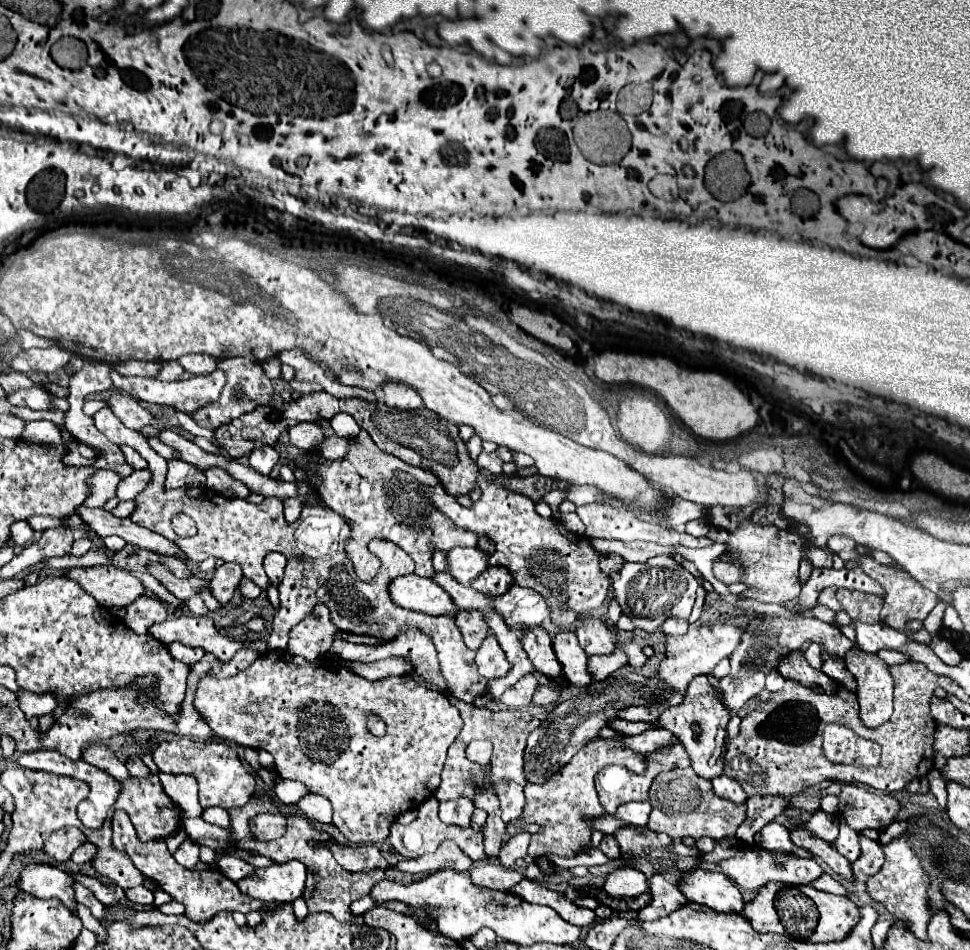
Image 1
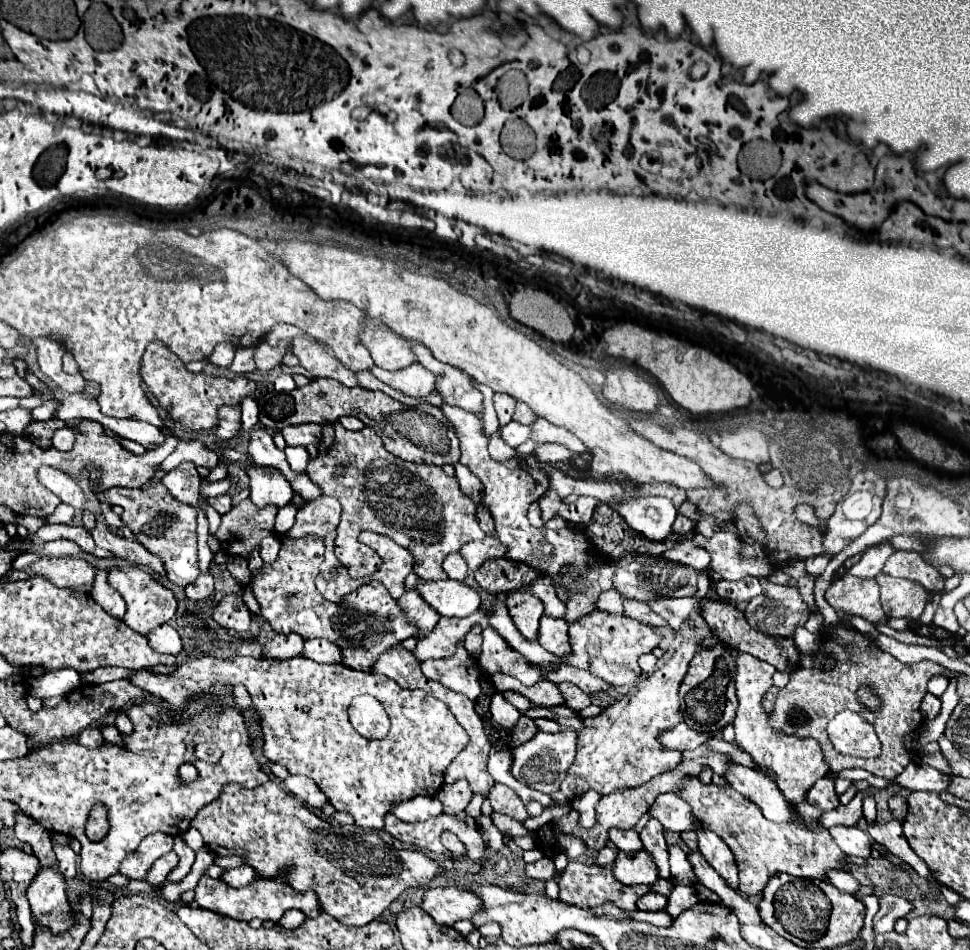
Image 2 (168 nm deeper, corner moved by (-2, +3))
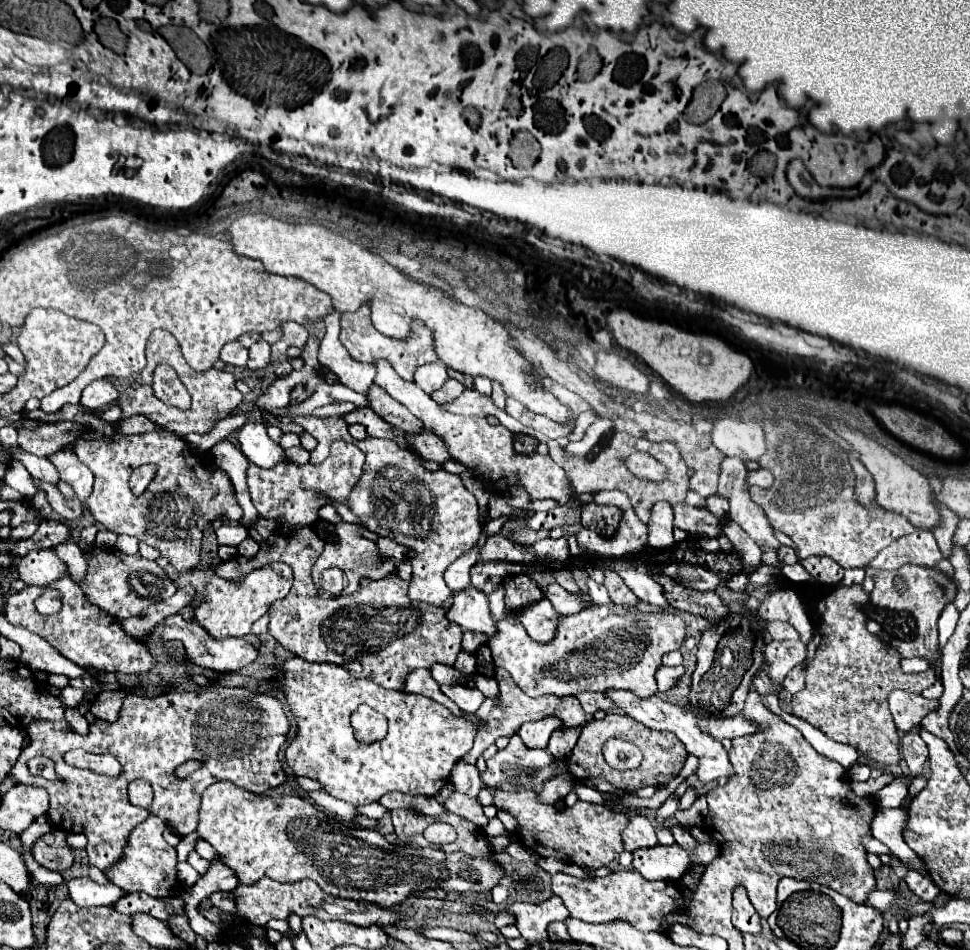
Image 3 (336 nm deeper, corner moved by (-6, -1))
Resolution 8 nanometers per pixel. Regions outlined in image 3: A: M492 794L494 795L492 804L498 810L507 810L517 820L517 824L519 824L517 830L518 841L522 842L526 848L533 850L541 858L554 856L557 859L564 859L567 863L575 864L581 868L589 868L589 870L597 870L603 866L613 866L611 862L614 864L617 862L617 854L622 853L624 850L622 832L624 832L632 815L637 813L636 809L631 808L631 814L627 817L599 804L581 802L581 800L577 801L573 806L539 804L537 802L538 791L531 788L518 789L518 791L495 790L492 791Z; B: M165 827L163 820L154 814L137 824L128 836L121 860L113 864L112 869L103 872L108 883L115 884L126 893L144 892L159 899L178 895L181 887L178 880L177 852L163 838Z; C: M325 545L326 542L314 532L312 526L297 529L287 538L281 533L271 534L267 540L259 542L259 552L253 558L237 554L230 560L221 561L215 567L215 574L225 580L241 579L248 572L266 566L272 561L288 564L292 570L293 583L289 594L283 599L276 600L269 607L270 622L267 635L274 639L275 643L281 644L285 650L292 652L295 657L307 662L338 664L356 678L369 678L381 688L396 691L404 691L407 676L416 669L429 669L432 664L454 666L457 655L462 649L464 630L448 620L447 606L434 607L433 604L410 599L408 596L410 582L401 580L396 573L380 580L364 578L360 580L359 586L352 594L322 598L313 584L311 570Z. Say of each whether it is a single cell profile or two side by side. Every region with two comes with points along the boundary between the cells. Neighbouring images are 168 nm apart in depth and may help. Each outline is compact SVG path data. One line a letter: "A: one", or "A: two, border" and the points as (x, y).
A: one
B: one
C: one

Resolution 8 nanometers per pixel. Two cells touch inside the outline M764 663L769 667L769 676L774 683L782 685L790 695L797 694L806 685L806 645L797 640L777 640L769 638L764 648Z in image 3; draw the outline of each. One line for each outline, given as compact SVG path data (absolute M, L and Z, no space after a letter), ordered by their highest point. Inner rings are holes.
M769 638L764 648L764 663L769 667L769 676L774 683L782 685L785 676L797 664L806 663L806 645L797 640Z
M804 663L797 664L785 676L782 687L790 693L790 695L797 694L806 685L806 667Z

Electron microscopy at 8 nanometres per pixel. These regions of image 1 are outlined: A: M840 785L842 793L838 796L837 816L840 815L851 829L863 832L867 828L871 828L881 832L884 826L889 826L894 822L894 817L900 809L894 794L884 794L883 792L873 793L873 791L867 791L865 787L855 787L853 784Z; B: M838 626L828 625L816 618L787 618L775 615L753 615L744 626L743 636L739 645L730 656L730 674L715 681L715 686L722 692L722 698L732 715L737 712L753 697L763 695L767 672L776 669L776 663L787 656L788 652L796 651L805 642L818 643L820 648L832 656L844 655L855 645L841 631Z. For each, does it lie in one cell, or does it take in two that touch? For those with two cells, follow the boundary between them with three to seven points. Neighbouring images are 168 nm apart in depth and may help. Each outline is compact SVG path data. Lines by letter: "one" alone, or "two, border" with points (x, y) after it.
A: one
B: one

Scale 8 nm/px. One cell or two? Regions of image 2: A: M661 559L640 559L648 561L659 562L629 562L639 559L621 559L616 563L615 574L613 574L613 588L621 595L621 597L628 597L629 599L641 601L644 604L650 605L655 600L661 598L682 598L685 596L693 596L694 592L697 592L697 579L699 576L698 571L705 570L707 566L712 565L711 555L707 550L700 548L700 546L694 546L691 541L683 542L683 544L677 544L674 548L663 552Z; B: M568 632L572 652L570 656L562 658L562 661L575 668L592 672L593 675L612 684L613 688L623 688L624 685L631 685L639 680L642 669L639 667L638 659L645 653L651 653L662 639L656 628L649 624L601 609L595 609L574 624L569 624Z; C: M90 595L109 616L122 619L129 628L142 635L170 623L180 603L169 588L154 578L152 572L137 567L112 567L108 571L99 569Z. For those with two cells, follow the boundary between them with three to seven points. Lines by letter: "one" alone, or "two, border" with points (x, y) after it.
A: two, border (660, 559), (686, 563), (698, 570)
B: one
C: two, border (108, 571), (108, 583), (125, 602), (125, 611), (122, 618)

